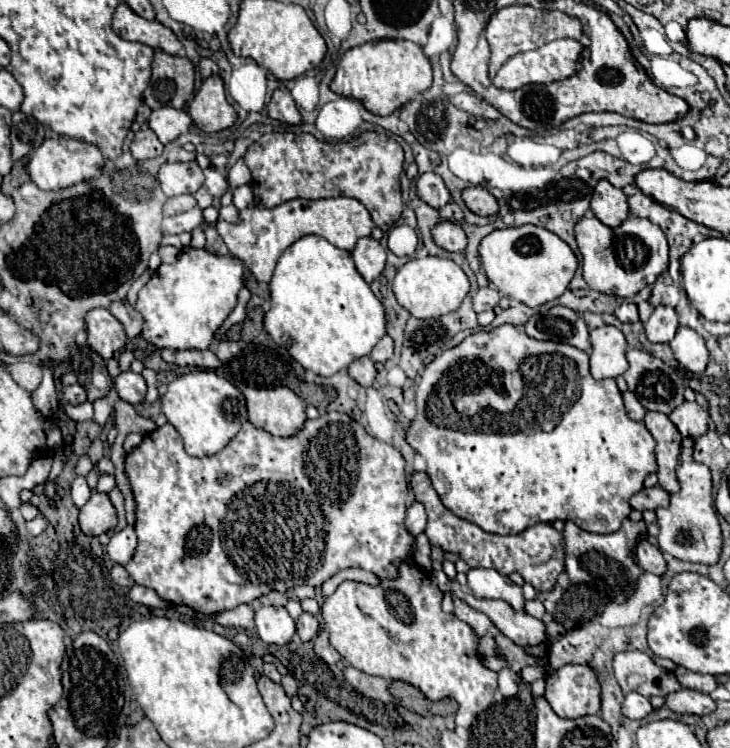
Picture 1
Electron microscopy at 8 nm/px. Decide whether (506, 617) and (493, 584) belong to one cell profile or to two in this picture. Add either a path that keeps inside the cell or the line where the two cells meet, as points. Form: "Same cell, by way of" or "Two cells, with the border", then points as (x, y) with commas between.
Two cells, with the border (469, 591), (476, 598), (503, 600), (510, 604), (514, 610), (524, 611)

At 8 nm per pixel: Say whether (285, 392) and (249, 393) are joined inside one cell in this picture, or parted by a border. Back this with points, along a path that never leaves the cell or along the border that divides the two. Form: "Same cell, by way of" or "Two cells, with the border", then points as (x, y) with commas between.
Same cell, by way of (267, 402)

